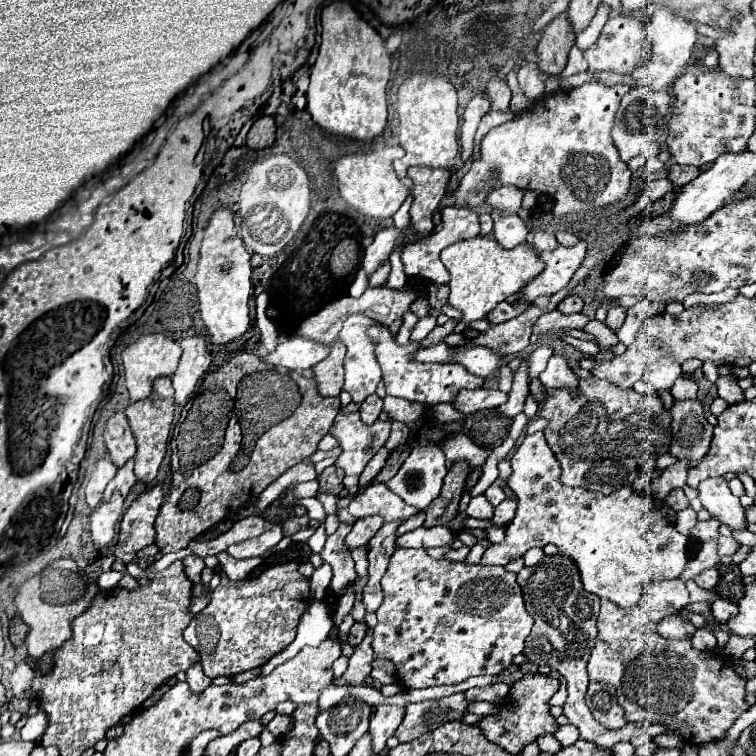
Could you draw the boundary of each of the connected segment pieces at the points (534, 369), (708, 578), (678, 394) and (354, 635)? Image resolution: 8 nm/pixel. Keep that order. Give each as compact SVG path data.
M543 344L529 356L529 378L535 378L545 370L551 354L553 354L553 348L549 344Z
M711 568L711 570L703 570L703 572L697 574L693 580L695 580L697 586L701 586L701 588L705 588L705 590L713 590L715 584L717 584L717 580L719 580L719 574L717 574L715 568Z
M679 376L671 388L671 394L675 400L685 400L685 398L695 398L697 396L697 384L689 376Z
M355 622L355 624L351 626L351 630L349 630L349 638L347 638L349 644L351 644L351 646L357 646L357 644L363 640L365 630L367 630L365 622Z

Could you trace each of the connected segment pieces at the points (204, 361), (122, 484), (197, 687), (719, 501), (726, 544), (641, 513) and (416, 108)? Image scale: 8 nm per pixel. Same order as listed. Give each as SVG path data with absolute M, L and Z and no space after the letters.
M193 334L183 338L183 356L179 360L179 368L175 370L173 390L175 390L175 404L183 406L199 392L201 380L211 366L211 354L207 350L205 336Z
M129 460L125 466L121 466L115 474L115 478L107 484L107 490L105 490L105 498L111 496L113 490L121 490L123 496L131 490L131 486L137 482L135 474L133 474L133 460Z
M193 664L189 670L187 670L187 682L191 686L193 692L203 692L209 684L211 684L211 678L207 678L201 670L201 664Z
M709 478L703 480L697 488L699 500L703 508L715 516L719 522L727 524L731 530L745 528L745 508L741 506L739 498L731 494L725 478Z
M719 538L719 556L733 556L739 550L739 542L735 538Z
M535 432L519 444L515 454L511 456L511 468L513 472L509 476L509 488L515 492L519 506L515 518L505 526L505 540L501 544L491 544L485 550L481 558L483 566L507 566L509 562L523 558L523 554L529 548L543 548L545 544L555 544L563 556L571 558L575 566L579 566L581 582L587 592L593 592L599 598L607 598L621 608L637 604L647 582L679 578L679 574L683 572L687 564L687 536L679 534L675 524L661 516L661 512L657 510L657 498L651 492L637 494L631 486L623 486L599 498L599 494L595 492L587 492L583 488L569 488L561 484L561 466L555 454L551 452L549 444L545 442L543 432Z
M413 74L407 78L397 92L397 110L399 110L399 144L405 150L405 156L395 160L395 172L399 178L407 176L411 166L429 166L429 168L451 168L457 156L457 92L449 80L433 74Z

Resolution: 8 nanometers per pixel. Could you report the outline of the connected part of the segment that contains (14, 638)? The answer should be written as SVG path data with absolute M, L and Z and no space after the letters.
M13 616L9 622L9 640L13 642L13 646L21 646L27 638L27 632L29 632L29 626L19 616Z

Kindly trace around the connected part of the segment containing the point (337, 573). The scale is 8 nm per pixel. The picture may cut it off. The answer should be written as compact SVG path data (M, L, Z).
M339 522L339 528L335 534L331 534L327 538L327 544L321 552L321 558L333 568L333 580L331 580L331 590L341 594L347 584L351 580L357 578L355 574L355 566L353 566L353 558L345 546L345 536L349 534L351 530L351 524L345 524L345 522Z

